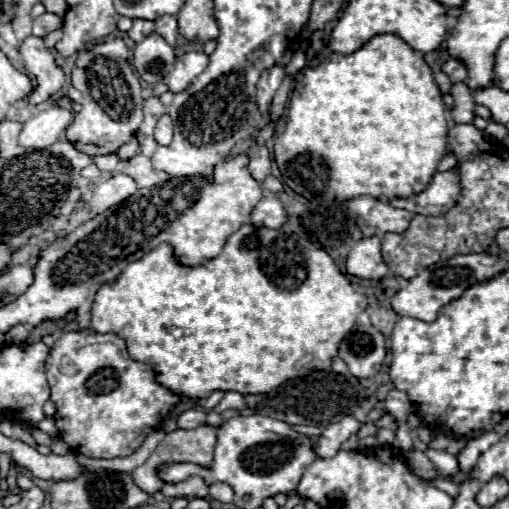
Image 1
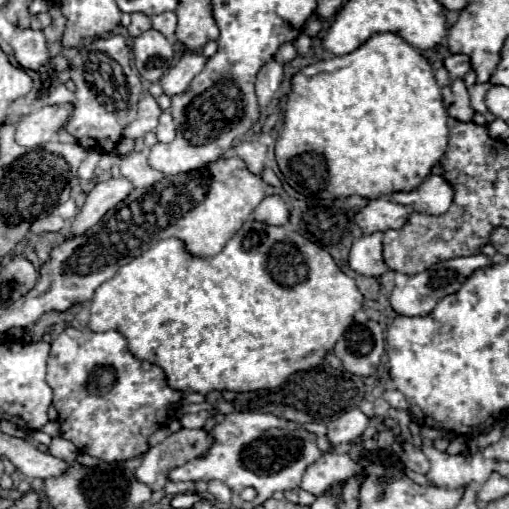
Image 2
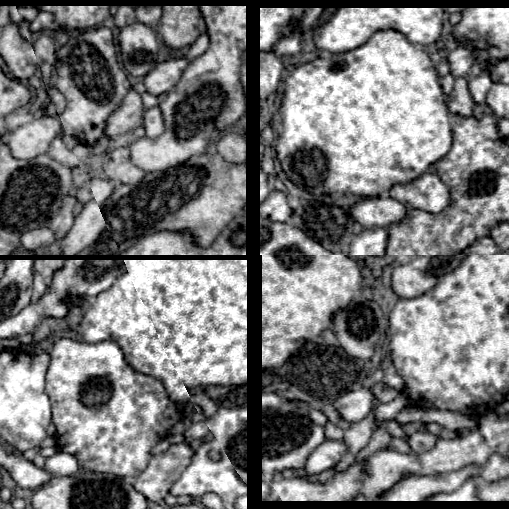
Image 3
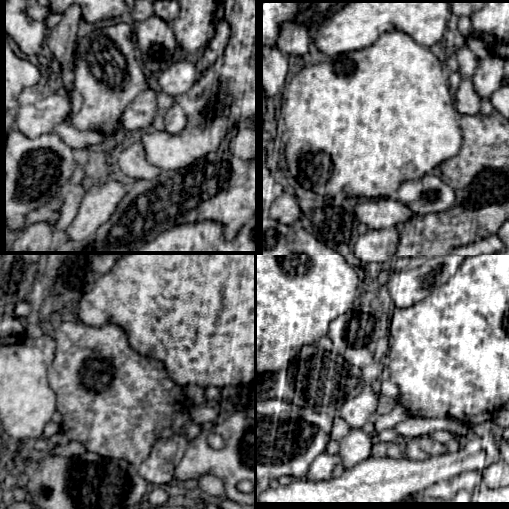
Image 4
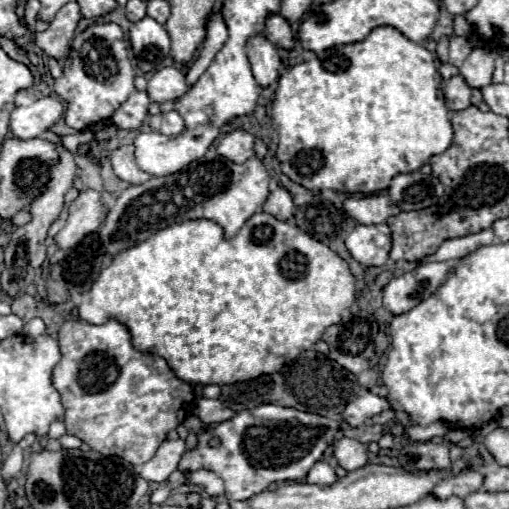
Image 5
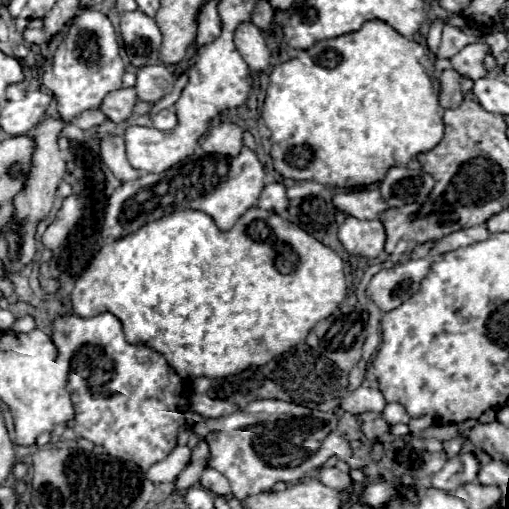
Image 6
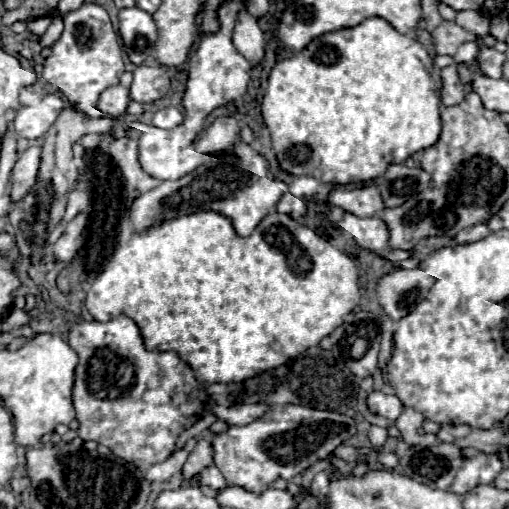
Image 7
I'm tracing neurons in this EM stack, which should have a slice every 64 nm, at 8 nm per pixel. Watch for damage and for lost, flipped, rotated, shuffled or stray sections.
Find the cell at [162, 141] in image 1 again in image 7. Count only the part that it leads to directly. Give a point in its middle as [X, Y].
[168, 118]

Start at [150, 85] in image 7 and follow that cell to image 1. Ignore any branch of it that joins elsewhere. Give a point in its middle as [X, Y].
[189, 66]

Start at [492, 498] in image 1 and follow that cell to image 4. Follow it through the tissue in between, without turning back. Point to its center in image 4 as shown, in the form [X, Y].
[499, 475]

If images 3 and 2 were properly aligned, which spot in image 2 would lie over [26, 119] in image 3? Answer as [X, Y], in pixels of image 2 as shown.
[30, 105]

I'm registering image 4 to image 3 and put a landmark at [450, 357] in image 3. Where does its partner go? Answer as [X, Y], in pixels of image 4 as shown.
[450, 367]

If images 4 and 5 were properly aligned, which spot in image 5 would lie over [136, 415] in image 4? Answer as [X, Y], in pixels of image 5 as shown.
[137, 416]

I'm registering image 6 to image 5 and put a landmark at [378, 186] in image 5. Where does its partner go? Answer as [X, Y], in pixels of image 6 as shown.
[370, 183]

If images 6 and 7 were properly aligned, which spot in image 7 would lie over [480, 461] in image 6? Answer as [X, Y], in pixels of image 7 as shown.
[496, 468]

